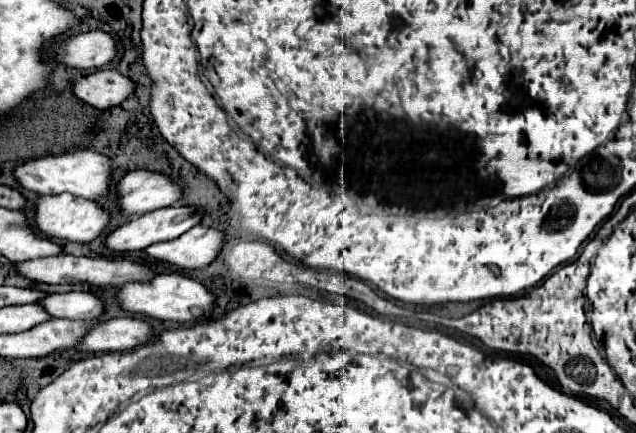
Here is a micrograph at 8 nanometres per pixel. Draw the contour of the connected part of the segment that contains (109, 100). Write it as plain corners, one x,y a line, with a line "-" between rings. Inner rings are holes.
106,68
74,80
72,92
76,98
94,108
110,108
118,106
126,100
126,96
134,92
134,82
130,82
116,70

